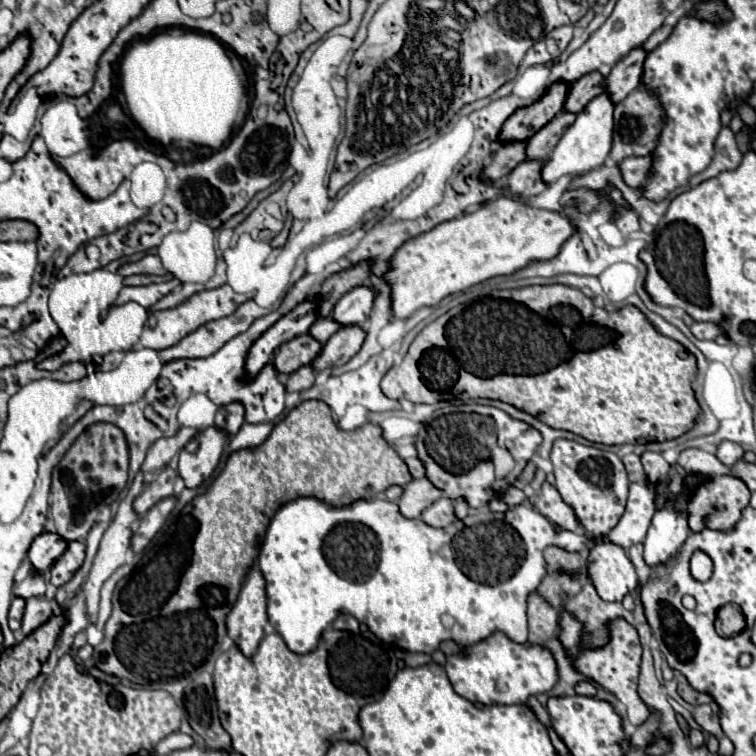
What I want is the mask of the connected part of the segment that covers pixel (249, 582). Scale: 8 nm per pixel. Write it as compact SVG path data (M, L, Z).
M252 566L246 574L242 592L228 614L228 636L238 644L244 656L252 656L258 650L266 624L266 592L262 592L258 566Z

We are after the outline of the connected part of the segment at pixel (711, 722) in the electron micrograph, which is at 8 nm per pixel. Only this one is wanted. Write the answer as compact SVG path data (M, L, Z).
M714 700L710 704L696 706L694 718L706 732L714 734L716 738L722 738L722 728L720 728L720 720L718 720L718 704L714 704Z

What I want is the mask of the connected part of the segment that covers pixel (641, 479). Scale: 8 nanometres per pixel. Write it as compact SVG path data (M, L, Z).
M628 454L622 458L624 466L626 466L626 472L628 472L628 478L630 482L638 482L638 484L646 484L646 474L644 474L644 468L642 468L642 462L640 462L640 456L636 454Z

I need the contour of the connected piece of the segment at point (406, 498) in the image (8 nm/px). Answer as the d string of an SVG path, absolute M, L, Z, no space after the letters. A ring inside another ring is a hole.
M420 478L420 480L412 480L410 484L404 486L404 492L396 500L396 504L398 504L402 516L418 518L424 508L428 508L432 502L436 502L442 496L444 496L444 492L434 488L430 484L430 480L426 484L426 478ZM426 492L428 492L428 496L426 496Z

